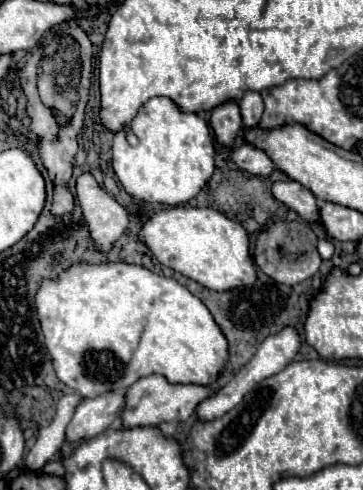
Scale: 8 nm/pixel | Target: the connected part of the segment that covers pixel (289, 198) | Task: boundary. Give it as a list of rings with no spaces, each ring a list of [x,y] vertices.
[[[280,179],[272,185],[272,195],[302,215],[306,221],[318,221],[318,199],[314,193],[292,179]]]

